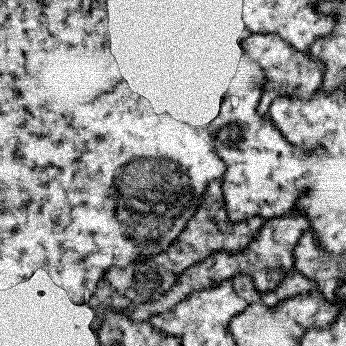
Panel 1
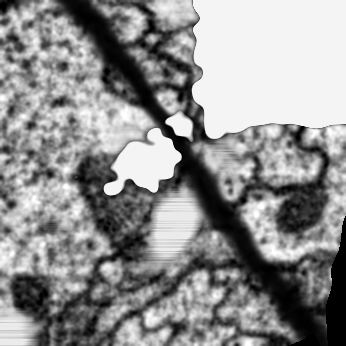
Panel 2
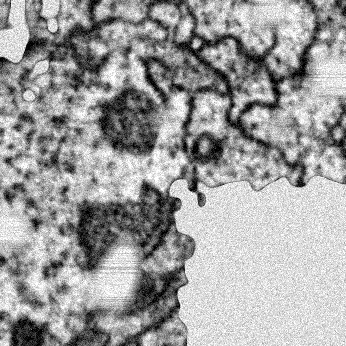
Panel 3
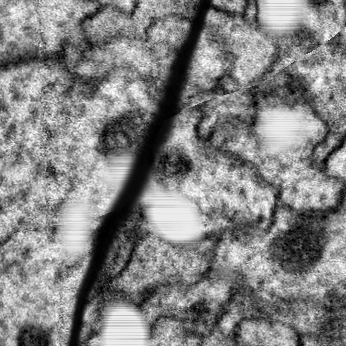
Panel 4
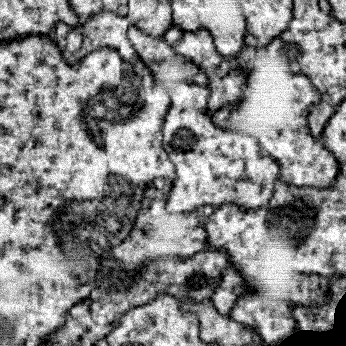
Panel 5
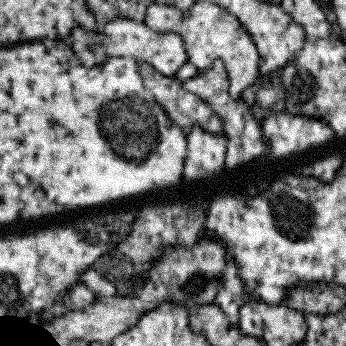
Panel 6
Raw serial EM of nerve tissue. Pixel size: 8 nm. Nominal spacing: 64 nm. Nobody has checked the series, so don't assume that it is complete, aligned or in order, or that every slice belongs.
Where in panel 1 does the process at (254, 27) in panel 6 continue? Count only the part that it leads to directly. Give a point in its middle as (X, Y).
(339, 53)

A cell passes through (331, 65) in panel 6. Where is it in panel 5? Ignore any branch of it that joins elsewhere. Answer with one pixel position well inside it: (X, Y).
(334, 55)

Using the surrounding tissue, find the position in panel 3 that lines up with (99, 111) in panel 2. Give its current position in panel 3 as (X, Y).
(100, 155)

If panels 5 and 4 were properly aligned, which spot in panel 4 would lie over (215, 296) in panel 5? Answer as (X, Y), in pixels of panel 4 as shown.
(216, 328)

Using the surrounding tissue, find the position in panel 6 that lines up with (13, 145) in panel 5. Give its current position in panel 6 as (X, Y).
(31, 149)

